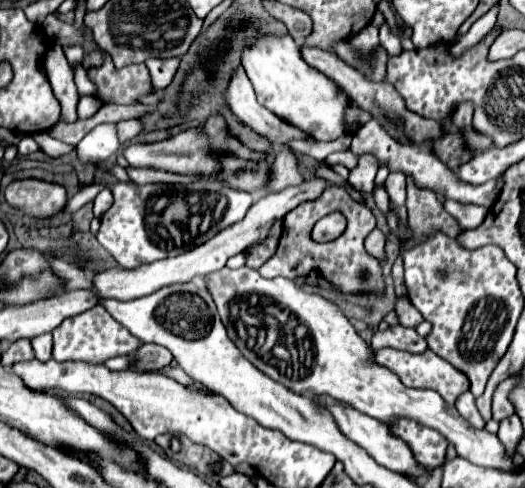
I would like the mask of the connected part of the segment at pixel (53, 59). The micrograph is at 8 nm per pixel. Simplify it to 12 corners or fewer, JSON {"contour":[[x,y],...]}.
{"contour":[[59,44],[45,58],[61,120],[77,120],[79,92]]}

